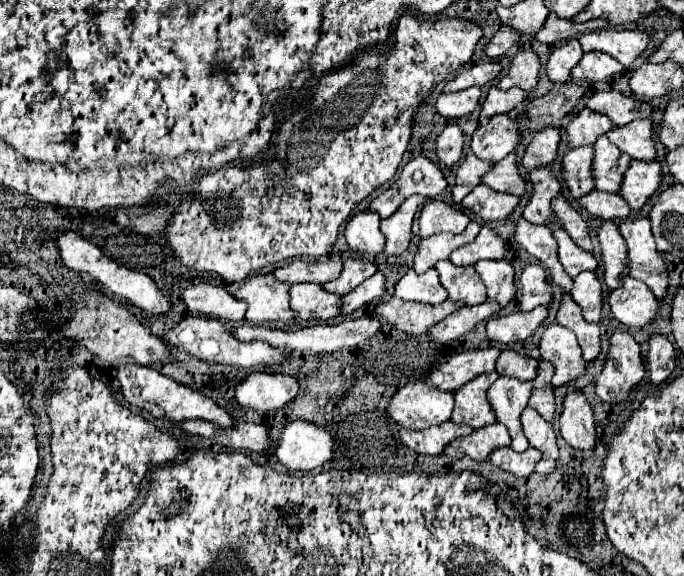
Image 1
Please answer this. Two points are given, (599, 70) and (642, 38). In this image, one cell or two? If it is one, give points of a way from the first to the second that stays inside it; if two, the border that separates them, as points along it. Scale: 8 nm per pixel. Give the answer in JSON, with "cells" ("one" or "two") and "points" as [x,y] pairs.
{"cells":"two","points":[[585,52],[593,50],[606,52],[608,55],[611,55],[615,60],[618,60],[626,69]]}

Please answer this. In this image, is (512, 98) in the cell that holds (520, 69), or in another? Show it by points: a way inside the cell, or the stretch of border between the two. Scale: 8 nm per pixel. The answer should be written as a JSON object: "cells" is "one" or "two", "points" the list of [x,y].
{"cells":"two","points":[[497,85],[500,89],[503,90],[513,89],[514,87],[517,87],[529,92]]}

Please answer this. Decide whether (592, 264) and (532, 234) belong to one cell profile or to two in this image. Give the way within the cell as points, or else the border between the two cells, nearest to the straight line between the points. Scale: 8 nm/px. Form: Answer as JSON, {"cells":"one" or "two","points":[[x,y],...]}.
{"cells":"two","points":[[548,226],[552,230],[552,233],[554,234],[554,237],[556,238],[558,244],[558,257],[560,263],[564,266],[566,273],[573,280]]}

